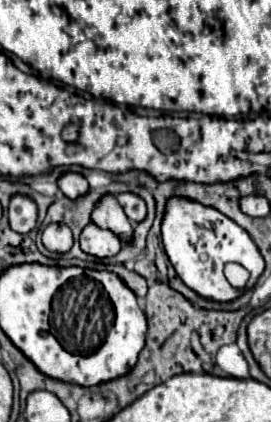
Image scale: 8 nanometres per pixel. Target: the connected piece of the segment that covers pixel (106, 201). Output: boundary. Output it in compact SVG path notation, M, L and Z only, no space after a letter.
M102 195L98 203L92 209L92 223L98 223L98 227L106 227L114 231L122 241L132 239L132 223L126 217L124 209L120 207L116 195Z

